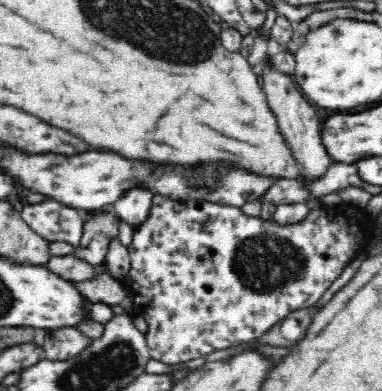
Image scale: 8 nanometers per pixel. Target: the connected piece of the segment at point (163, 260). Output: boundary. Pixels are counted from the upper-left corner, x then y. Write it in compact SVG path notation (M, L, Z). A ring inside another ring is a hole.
M154 194L148 218L135 228L133 239L128 246L130 269L121 281L128 290L133 308L137 308L137 314L147 321L146 344L149 347L150 358L168 365L189 362L189 360L207 356L217 350L227 350L227 348L239 346L245 342L253 342L261 338L265 332L269 332L275 324L285 320L291 312L315 306L331 283L339 278L343 269L351 262L352 259L349 256L353 256L361 248L361 238L353 238L347 234L345 216L341 212L335 212L335 207L311 208L309 216L302 224L279 226L271 219L265 221L260 216L245 215L240 207L225 206L201 199L173 199L168 195Z

